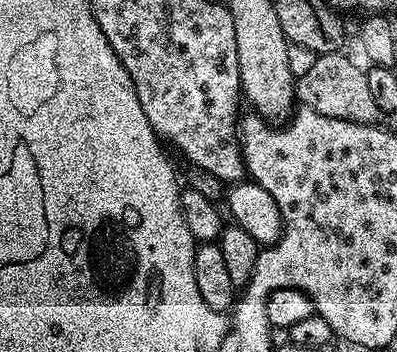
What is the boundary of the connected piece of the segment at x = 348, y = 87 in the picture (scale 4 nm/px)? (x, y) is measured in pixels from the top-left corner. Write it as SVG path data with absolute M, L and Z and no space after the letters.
M343 52L318 55L316 62L294 79L295 97L300 107L321 112L321 116L333 116L337 120L349 120L357 124L376 125L381 115L373 96L369 93L367 70L350 62Z

